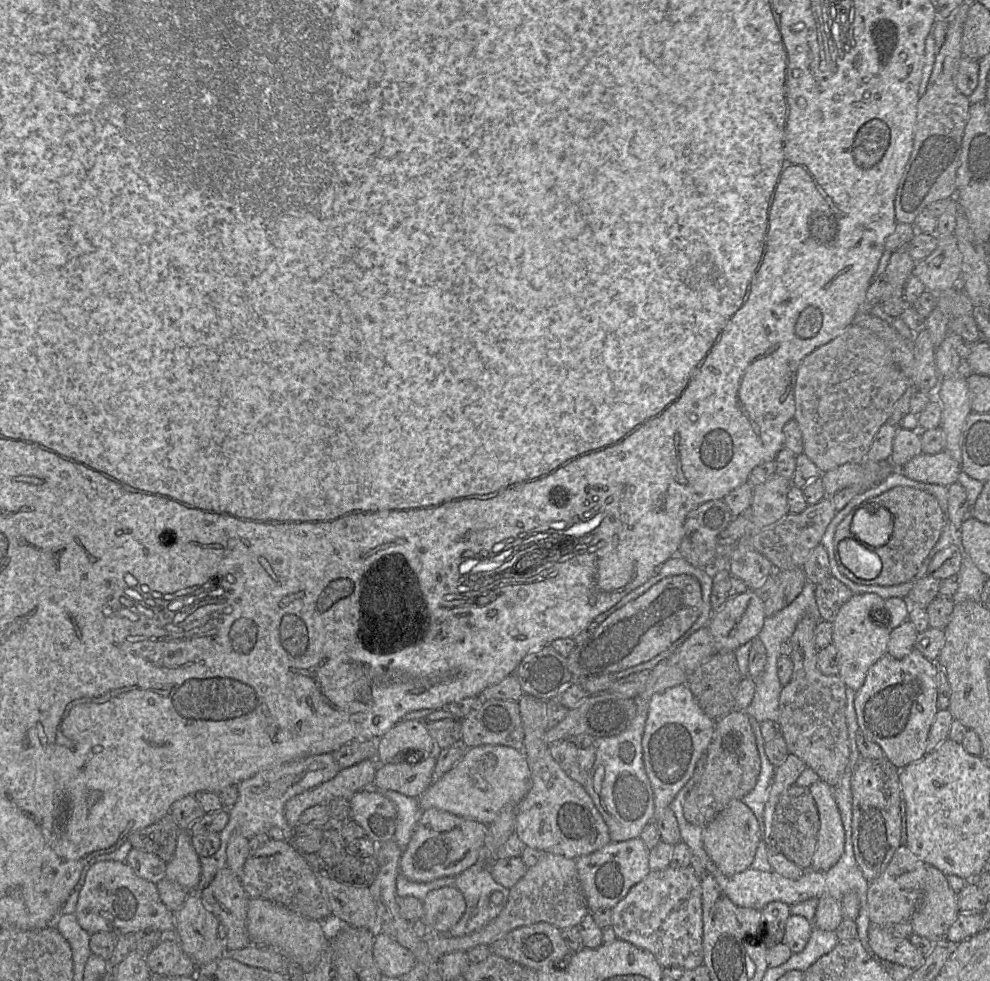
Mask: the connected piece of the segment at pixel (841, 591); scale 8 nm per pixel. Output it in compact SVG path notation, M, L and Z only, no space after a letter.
M831 575L815 585L815 600L819 615L827 622L834 622L840 607L852 596L852 591Z

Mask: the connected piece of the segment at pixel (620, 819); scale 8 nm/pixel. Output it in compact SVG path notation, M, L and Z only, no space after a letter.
M640 705L638 713L623 732L611 737L595 737L595 761L583 787L607 824L611 842L638 838L646 824L654 821L654 796L642 750L647 715L646 705Z

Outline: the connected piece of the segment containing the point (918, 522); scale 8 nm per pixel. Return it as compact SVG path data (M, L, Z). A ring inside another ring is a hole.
M896 486L861 505L862 508L868 508L868 510L884 507L893 516L894 527L889 541L881 547L864 545L881 559L881 572L874 579L860 579L846 569L840 561L838 543L844 539L854 538L850 532L850 525L853 519L852 511L839 523L834 534L833 551L840 572L851 581L861 585L892 586L911 581L939 540L946 524L947 515L941 509L939 502L933 495L924 490L910 486Z

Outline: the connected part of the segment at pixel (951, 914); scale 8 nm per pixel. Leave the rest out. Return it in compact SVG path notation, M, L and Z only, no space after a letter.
M927 865L923 897L909 921L913 934L927 938L934 945L943 942L959 913L957 894L950 888L946 875Z

